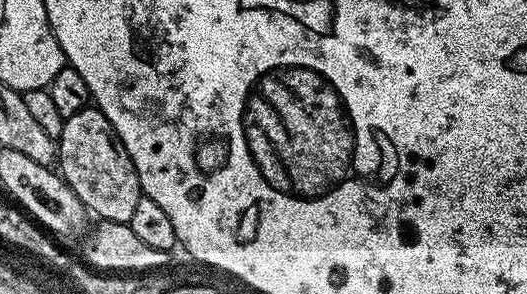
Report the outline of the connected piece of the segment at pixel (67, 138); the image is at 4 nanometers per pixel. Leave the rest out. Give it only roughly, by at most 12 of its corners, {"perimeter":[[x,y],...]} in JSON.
{"perimeter":[[99,108],[65,119],[58,171],[91,215],[128,224],[134,162]]}

